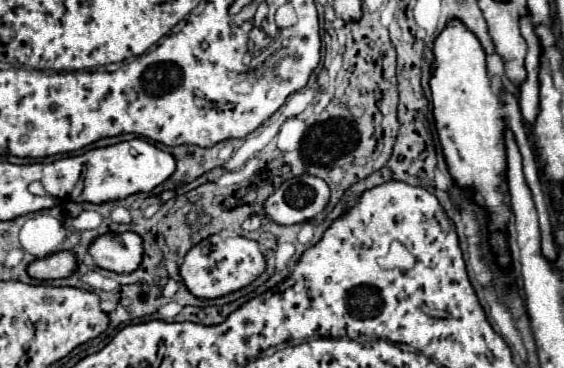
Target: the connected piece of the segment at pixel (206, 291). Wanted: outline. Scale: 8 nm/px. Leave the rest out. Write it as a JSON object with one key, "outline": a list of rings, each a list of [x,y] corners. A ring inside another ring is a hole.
{"outline":[[[213,234],[205,238],[201,244],[193,246],[179,266],[179,274],[183,278],[185,288],[197,296],[197,298],[219,298],[229,292],[241,290],[247,284],[251,284],[257,274],[265,270],[265,258],[259,252],[259,246],[255,240],[235,236],[235,238],[221,238],[219,234]]]}

